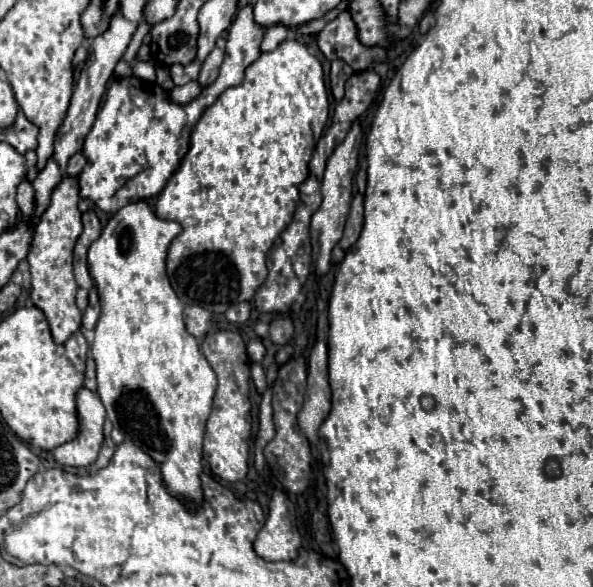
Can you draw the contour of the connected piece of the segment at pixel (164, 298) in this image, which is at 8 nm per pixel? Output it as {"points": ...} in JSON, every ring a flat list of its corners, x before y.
{"points":[[132,201,128,205,124,205,118,213,114,213,114,217,106,223,106,227,102,229,102,235,90,245,88,249,88,271,96,283,96,289,98,289,98,299,100,299,100,319,96,323,96,329,94,329,94,341,92,341,92,347,90,347,90,353,92,353,92,359,96,363,96,381,98,381,98,395,106,407,106,417,112,421,112,425,116,429,122,429,126,441,132,441,136,447,140,447,142,451,146,451,148,455,152,455,152,459,160,465,162,469,162,477,164,477,164,483,168,487,168,491,172,495,186,495,188,503,192,505,198,505,202,501,202,487,200,487,200,471,202,471,202,439,204,439,204,429,206,429,206,419,210,415,210,409,212,409,212,399,214,399,214,393,216,393,216,373,212,371,212,367,208,365,206,357,202,355,200,351,200,345,196,343,196,339,186,331,186,325,184,325,184,305,178,301,170,281,168,281,168,275,166,275,166,253,168,253,168,247,172,243,172,239,182,233,182,227,178,223,172,223,172,221,166,221,166,219,160,219,156,217,156,213,150,209,150,205,146,201]]}

